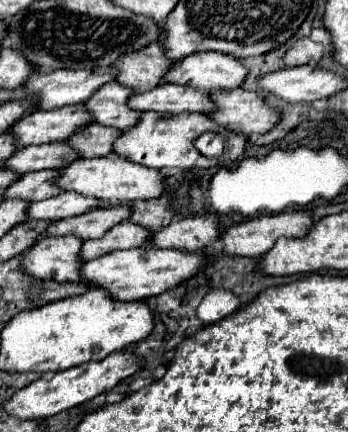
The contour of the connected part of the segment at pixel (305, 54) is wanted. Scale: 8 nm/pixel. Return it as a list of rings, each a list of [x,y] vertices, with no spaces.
[[[309,37],[299,39],[295,43],[295,47],[291,47],[285,55],[285,63],[287,67],[297,67],[297,65],[307,65],[311,59],[319,61],[323,57],[323,45],[321,43],[313,43]]]

